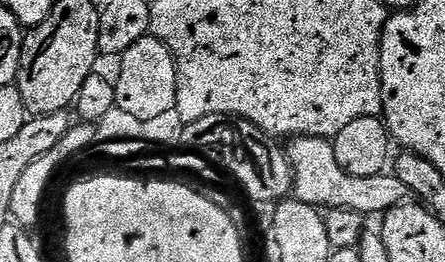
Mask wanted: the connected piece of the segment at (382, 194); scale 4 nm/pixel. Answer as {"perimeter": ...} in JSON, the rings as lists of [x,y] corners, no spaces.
{"perimeter":[[[297,137],[286,146],[285,152],[295,180],[294,196],[310,205],[322,207],[324,210],[348,209],[364,215],[382,215],[408,200],[405,183],[401,183],[401,179],[397,179],[390,172],[384,171],[372,177],[349,175],[341,167],[341,163],[337,163],[335,146],[328,138]]]}

